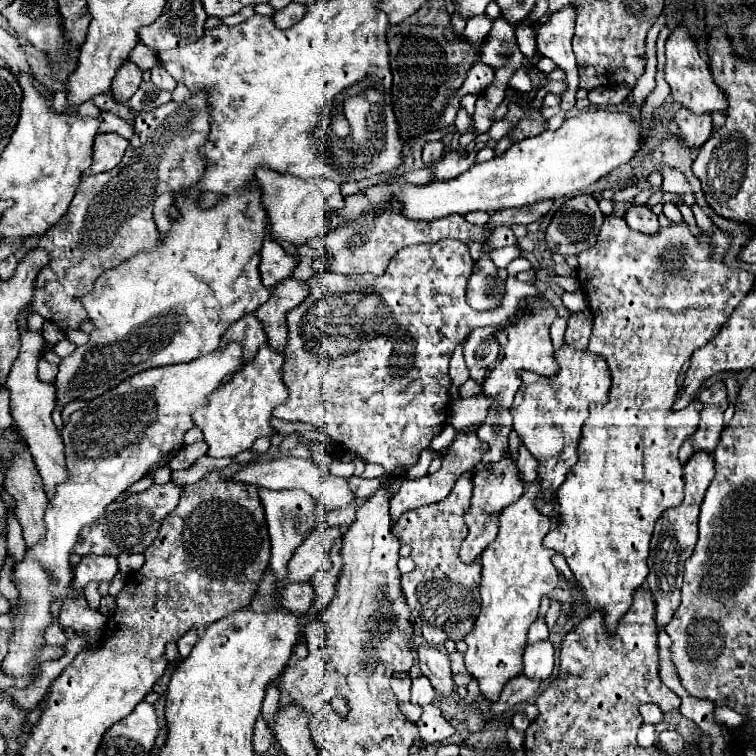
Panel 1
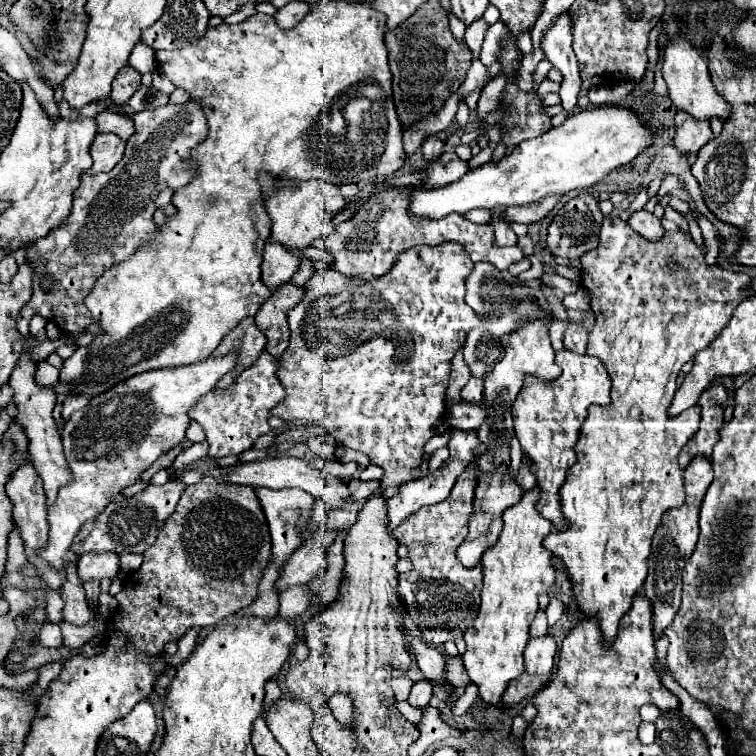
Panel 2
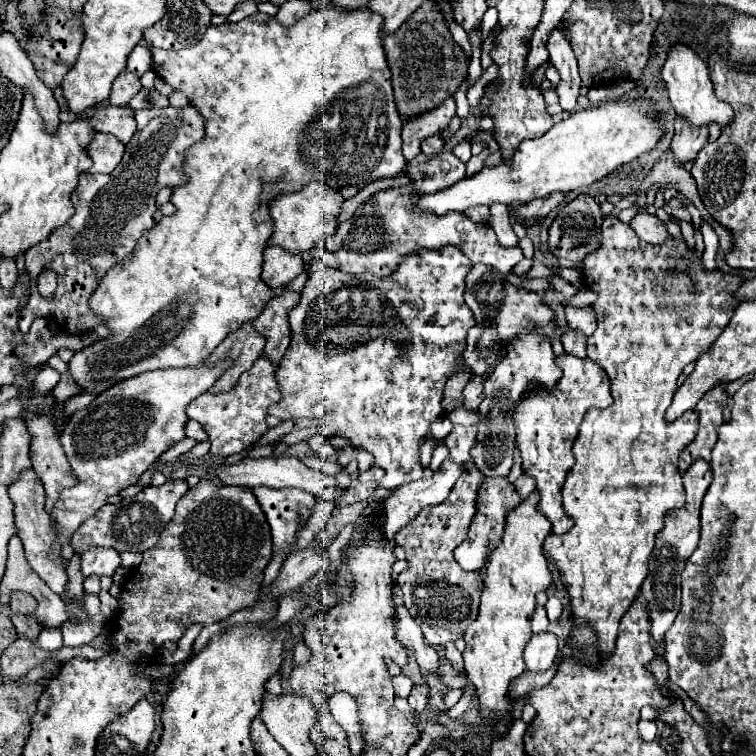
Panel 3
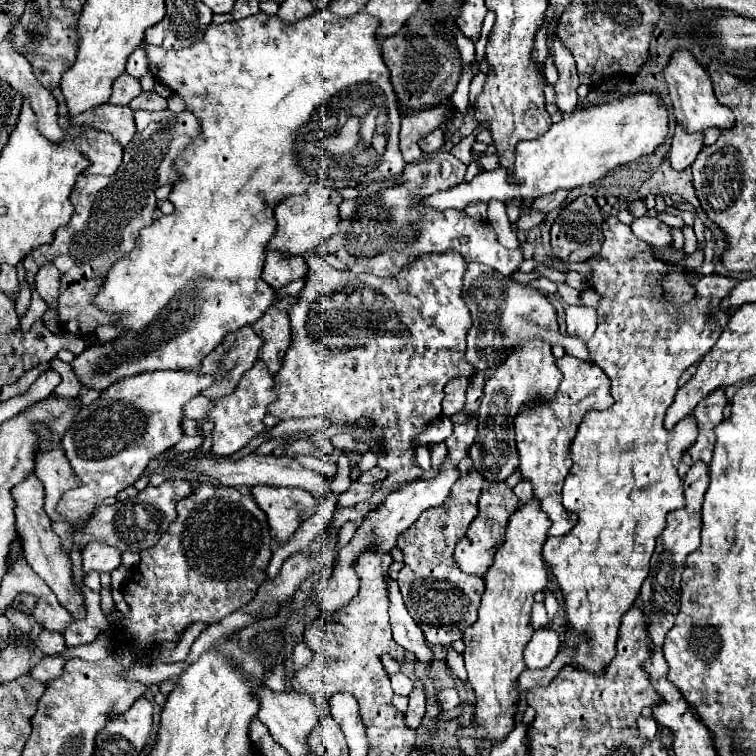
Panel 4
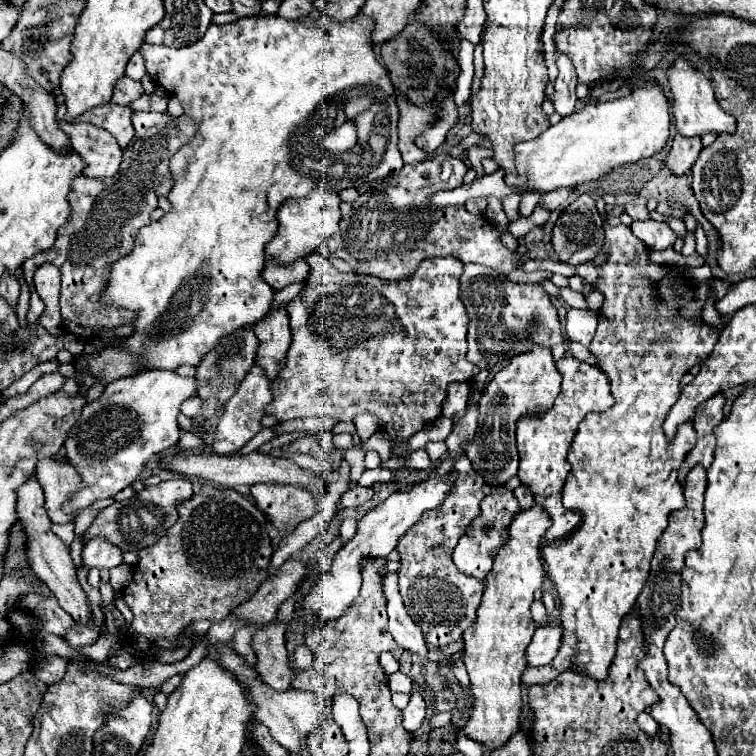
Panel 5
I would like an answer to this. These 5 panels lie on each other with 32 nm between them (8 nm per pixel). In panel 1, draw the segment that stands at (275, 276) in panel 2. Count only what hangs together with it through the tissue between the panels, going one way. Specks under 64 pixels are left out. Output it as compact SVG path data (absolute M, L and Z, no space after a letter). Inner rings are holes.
M264 238L260 258L262 258L262 284L266 284L268 290L272 290L272 286L276 286L280 280L288 278L298 262L294 256L288 256L282 250L282 246L272 238Z

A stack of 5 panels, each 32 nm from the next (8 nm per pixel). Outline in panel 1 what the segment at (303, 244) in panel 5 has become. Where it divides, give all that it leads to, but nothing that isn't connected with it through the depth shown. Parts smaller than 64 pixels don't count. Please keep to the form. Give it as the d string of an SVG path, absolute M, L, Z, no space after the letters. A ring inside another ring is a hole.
M264 166L256 168L256 178L262 186L262 204L268 210L272 222L272 236L276 240L288 240L300 246L308 238L324 234L330 224L330 212L344 208L344 196L340 194L340 184L328 178L300 180L294 176L272 172L270 168Z

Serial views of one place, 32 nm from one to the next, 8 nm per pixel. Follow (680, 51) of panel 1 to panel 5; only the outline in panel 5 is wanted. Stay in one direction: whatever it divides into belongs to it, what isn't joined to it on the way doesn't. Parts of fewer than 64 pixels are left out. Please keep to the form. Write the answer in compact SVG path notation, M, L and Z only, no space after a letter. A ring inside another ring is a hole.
M678 56L674 60L674 64L668 68L668 86L672 92L672 110L674 110L674 118L676 118L676 128L680 134L684 136L702 136L706 132L728 132L734 134L736 130L736 120L732 118L732 114L728 114L718 100L714 98L714 90L710 80L698 70L694 68L686 56Z

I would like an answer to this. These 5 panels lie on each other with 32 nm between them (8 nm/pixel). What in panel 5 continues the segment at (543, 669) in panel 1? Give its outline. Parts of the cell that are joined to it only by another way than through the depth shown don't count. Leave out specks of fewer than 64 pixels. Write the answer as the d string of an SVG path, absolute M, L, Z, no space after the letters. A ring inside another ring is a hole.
M556 624L536 628L534 638L532 638L530 646L526 648L528 666L538 668L538 666L550 664L560 648L560 638L562 638L562 630Z

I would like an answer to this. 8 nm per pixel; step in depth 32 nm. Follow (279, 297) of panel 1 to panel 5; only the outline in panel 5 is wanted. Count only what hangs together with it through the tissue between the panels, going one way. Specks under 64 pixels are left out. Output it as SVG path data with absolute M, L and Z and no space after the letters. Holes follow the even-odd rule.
M280 304L276 310L270 310L260 322L254 324L254 334L260 336L260 348L256 362L266 370L268 378L276 378L284 368L286 350L290 348L290 324L286 314L286 304Z

